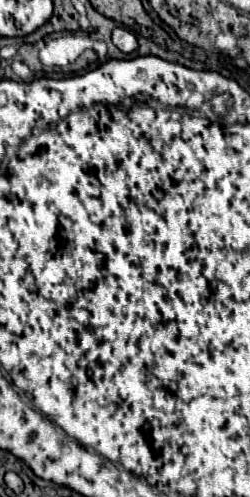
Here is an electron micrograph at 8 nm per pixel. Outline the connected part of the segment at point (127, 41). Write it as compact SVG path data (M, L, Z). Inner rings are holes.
M115 27L113 31L113 45L123 53L133 53L137 49L137 39L123 27Z

